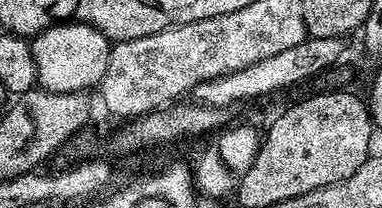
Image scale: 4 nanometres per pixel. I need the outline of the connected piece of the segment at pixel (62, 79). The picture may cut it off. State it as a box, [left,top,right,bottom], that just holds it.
[30,23,112,93]

